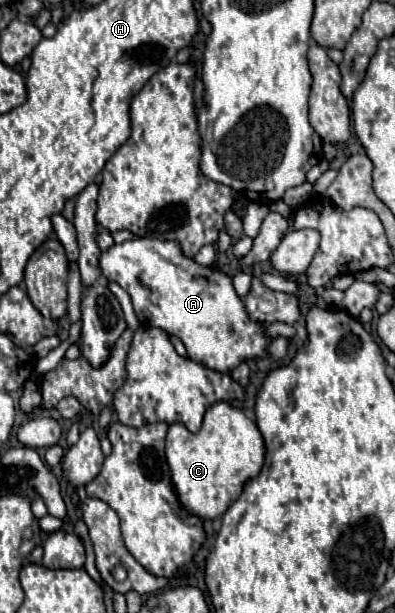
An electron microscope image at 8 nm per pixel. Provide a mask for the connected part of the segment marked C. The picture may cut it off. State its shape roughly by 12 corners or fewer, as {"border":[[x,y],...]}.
{"border":[[218,402],[200,432],[168,428],[180,506],[224,514],[264,464],[264,440]]}

